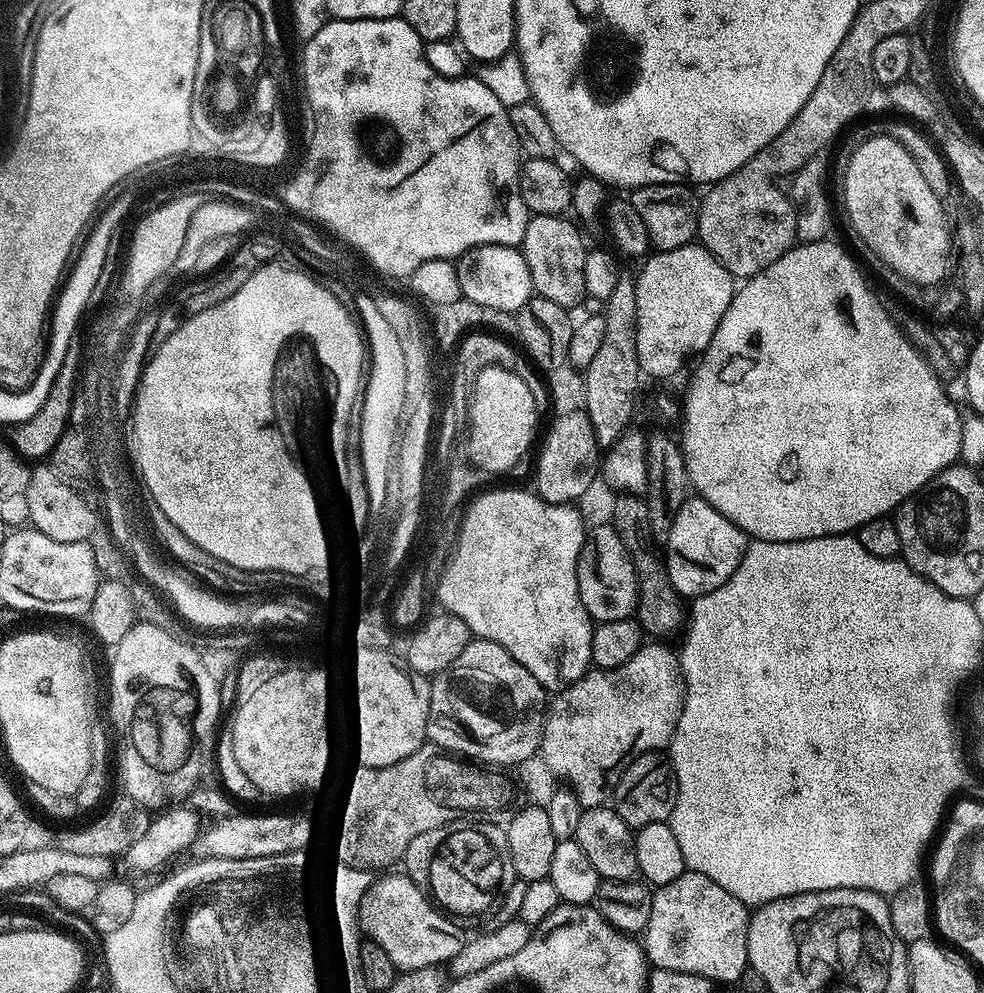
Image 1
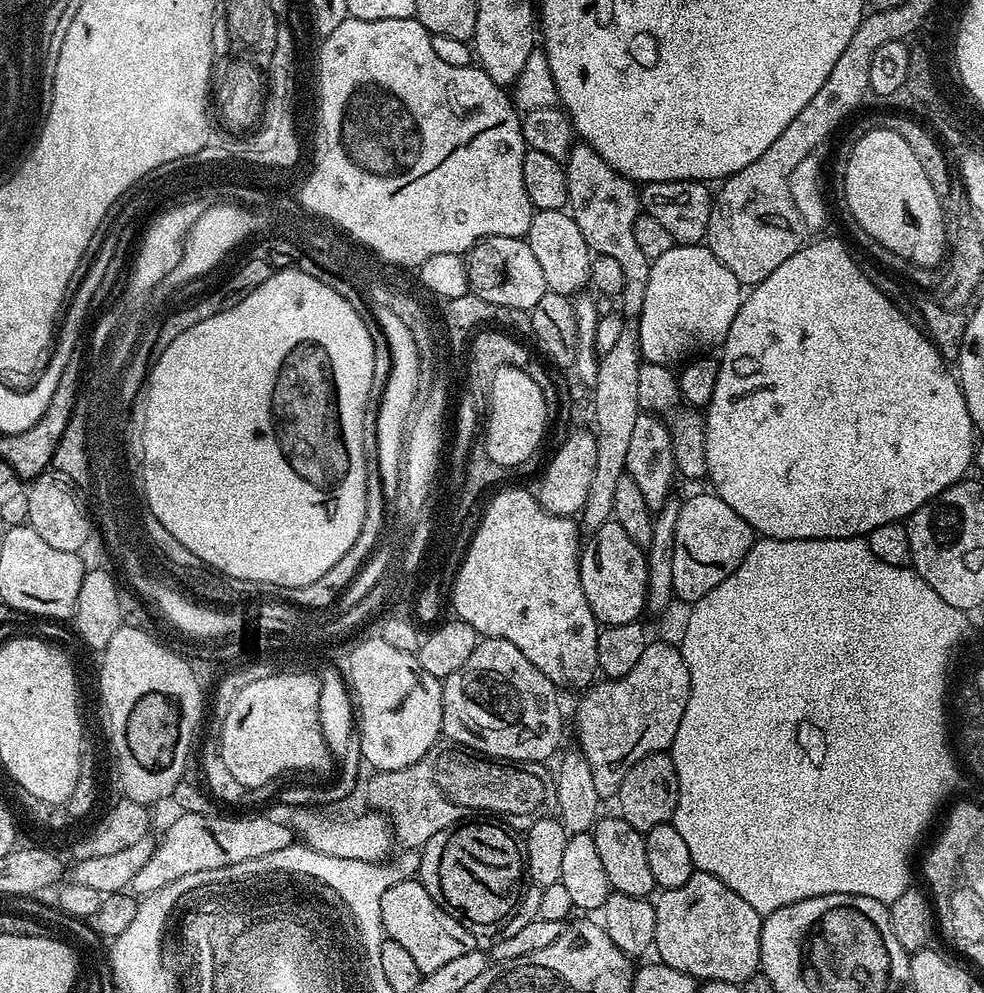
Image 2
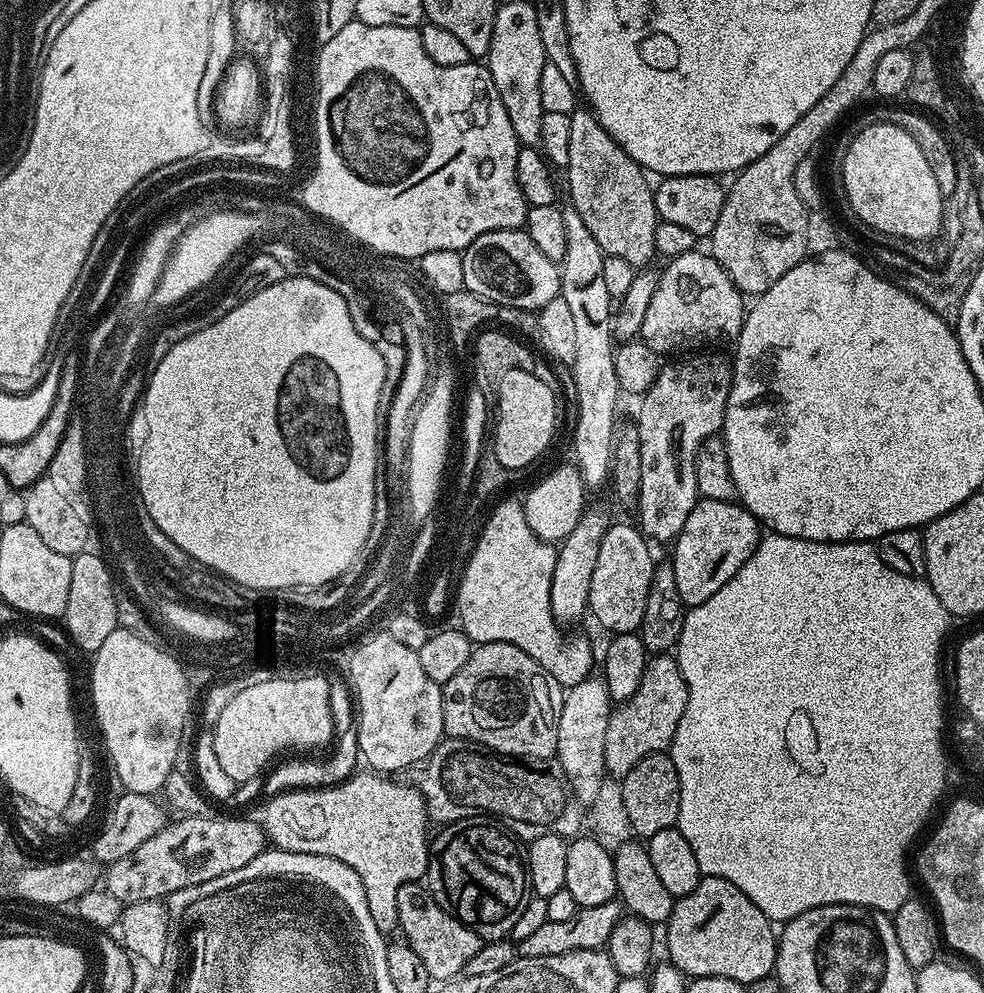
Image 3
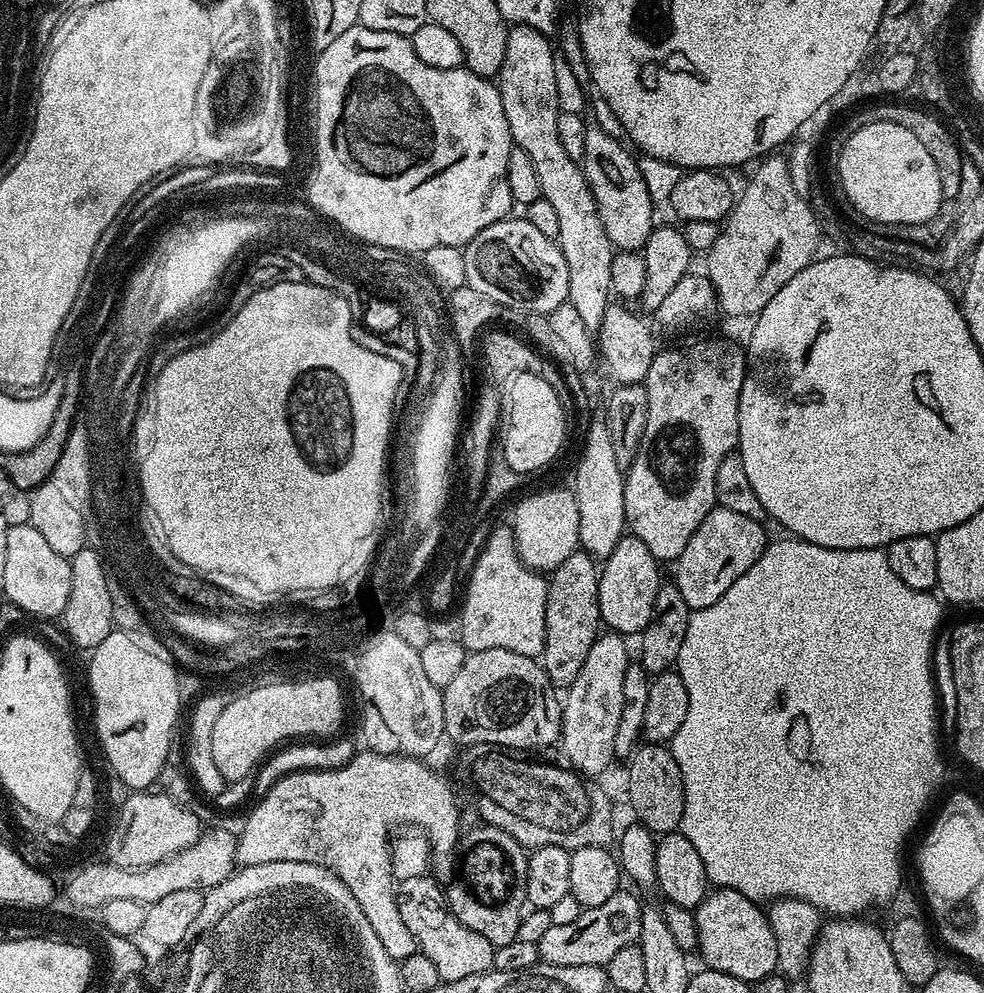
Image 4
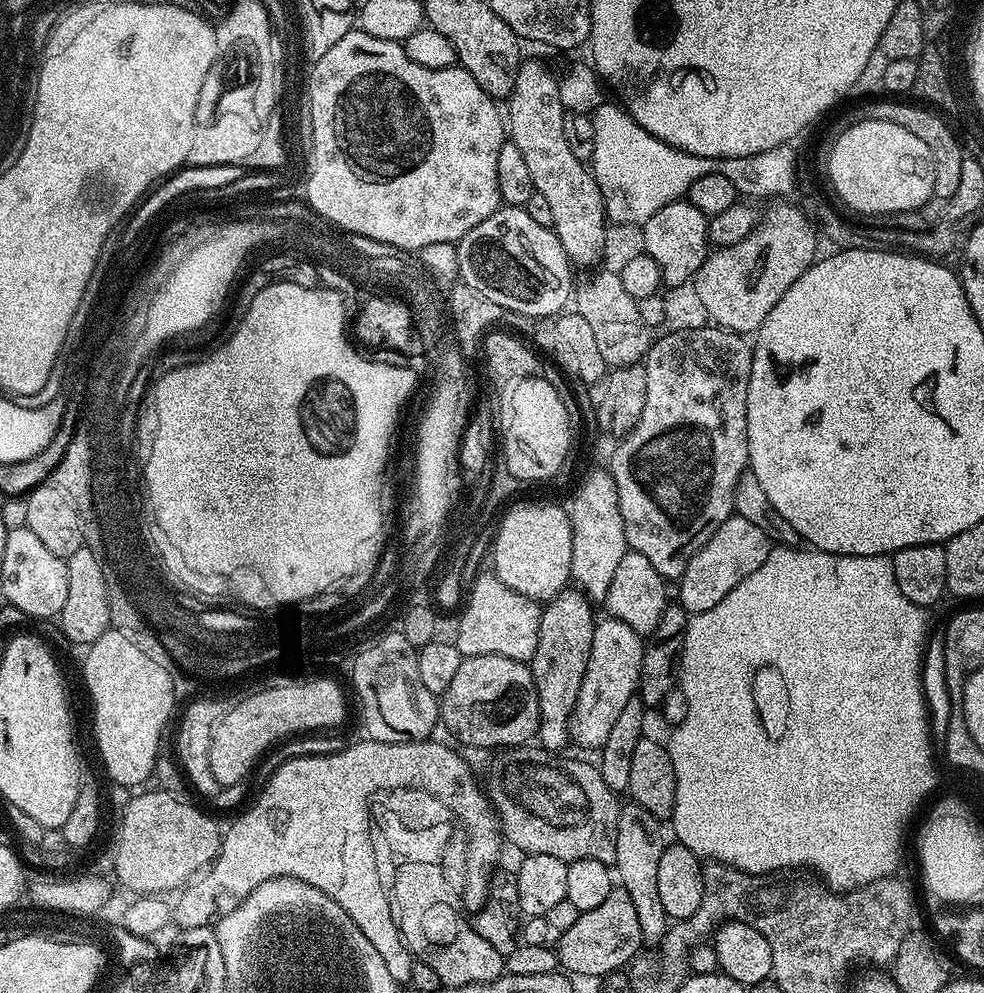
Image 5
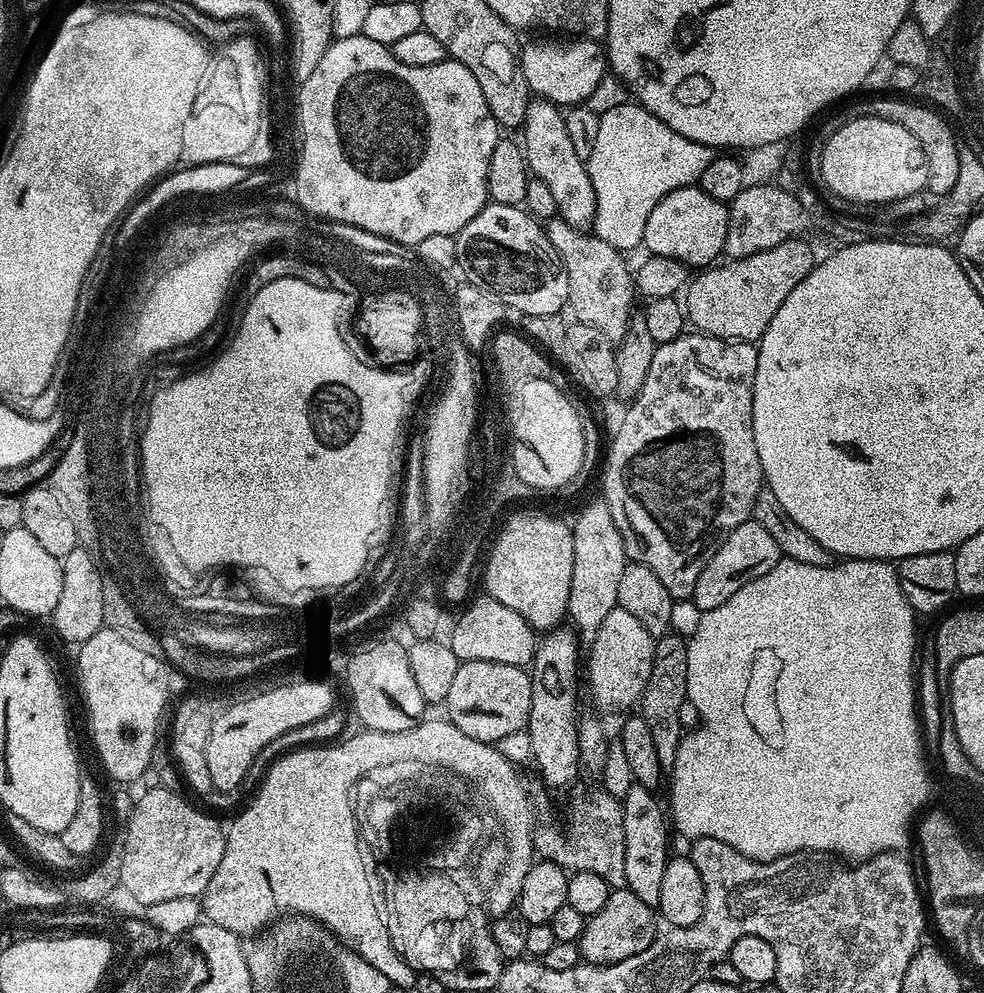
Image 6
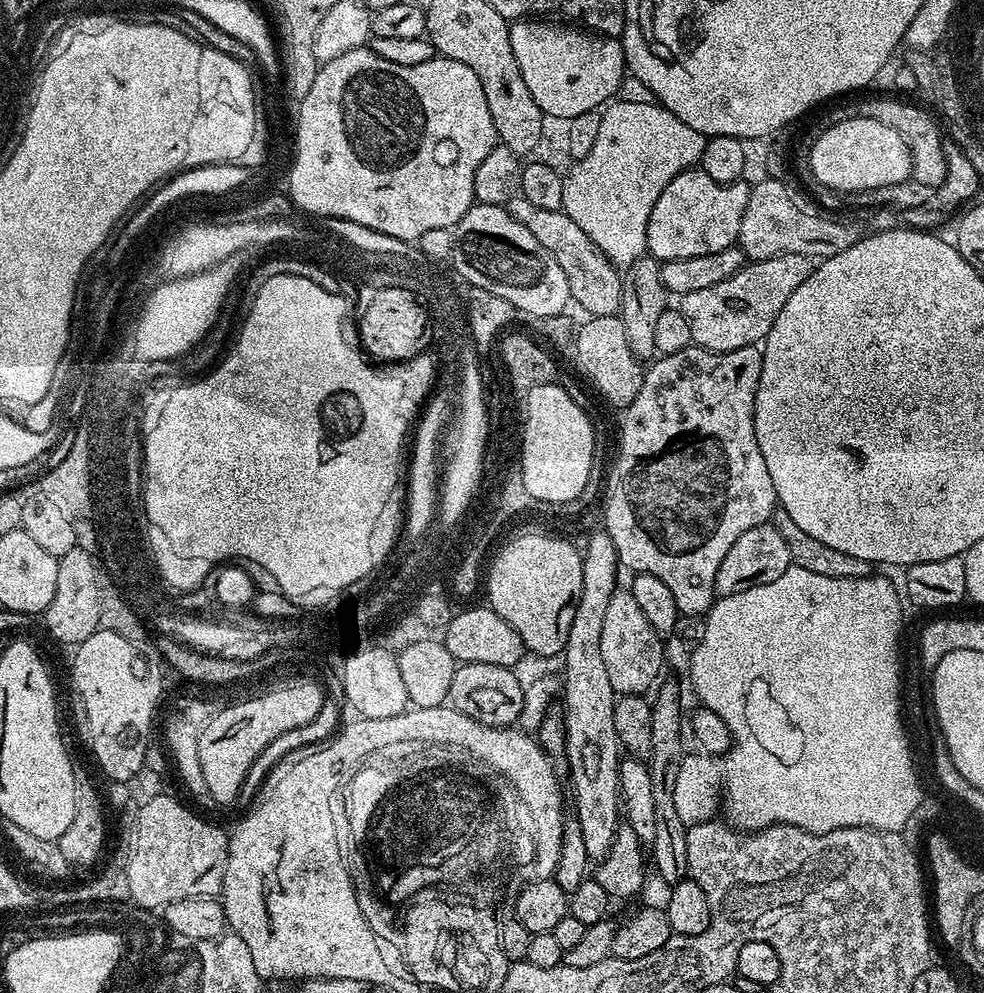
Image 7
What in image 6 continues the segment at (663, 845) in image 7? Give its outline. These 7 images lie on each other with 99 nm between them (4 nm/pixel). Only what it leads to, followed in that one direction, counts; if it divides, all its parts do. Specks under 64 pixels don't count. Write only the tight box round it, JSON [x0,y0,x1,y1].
[638,634,688,770]

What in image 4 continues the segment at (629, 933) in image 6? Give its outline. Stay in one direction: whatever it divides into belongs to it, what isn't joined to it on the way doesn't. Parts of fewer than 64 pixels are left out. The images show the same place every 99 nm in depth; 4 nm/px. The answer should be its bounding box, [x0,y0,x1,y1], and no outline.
[536,890,642,966]

